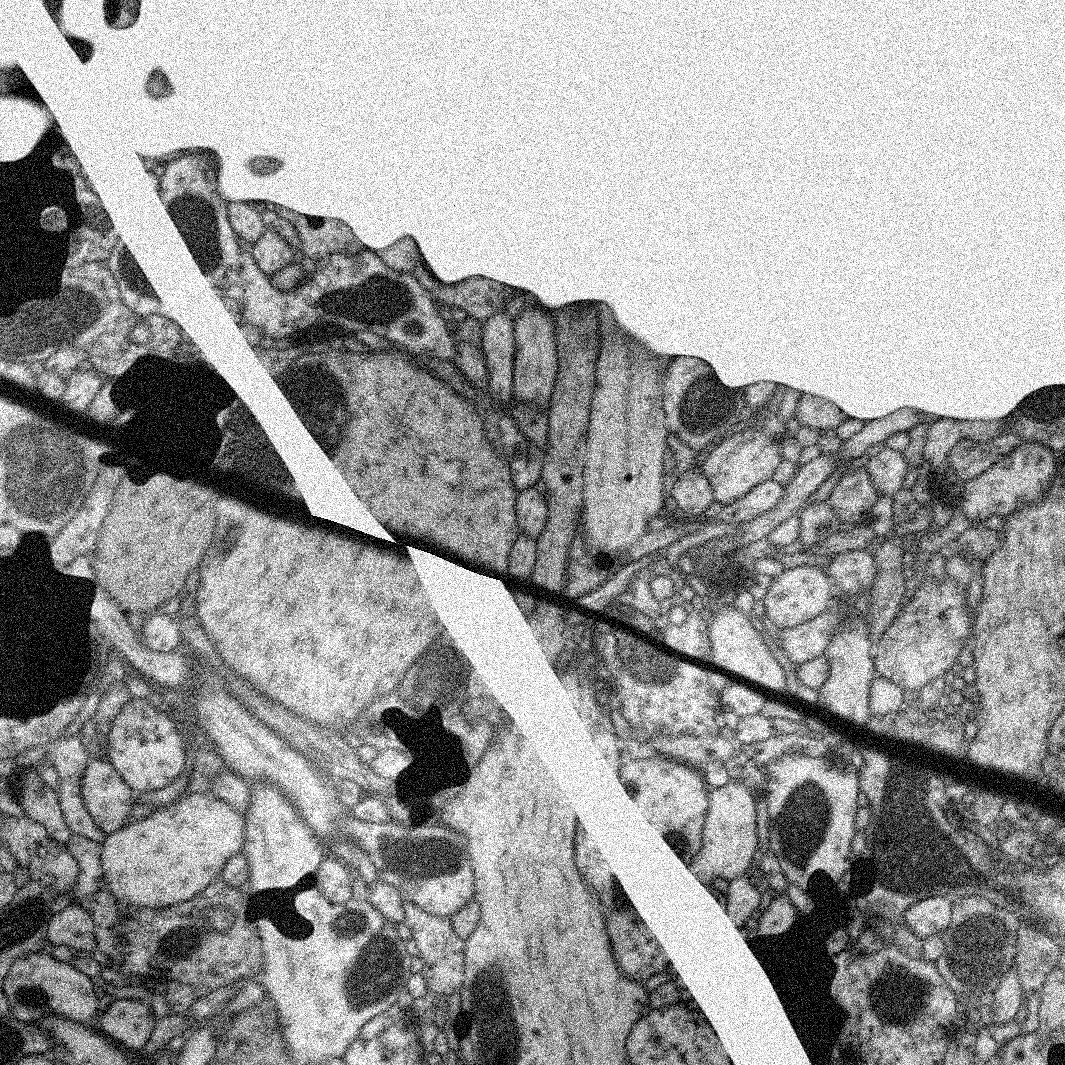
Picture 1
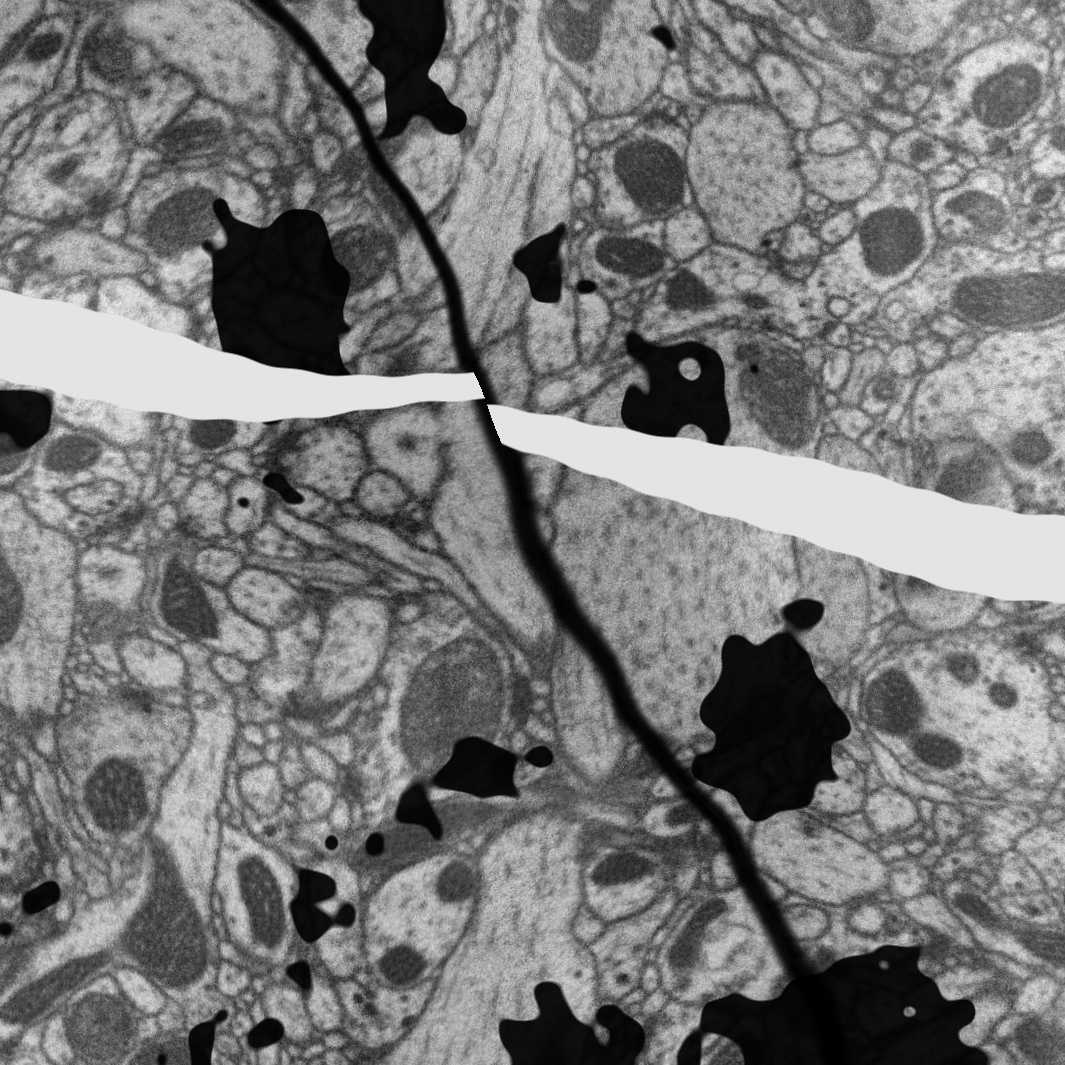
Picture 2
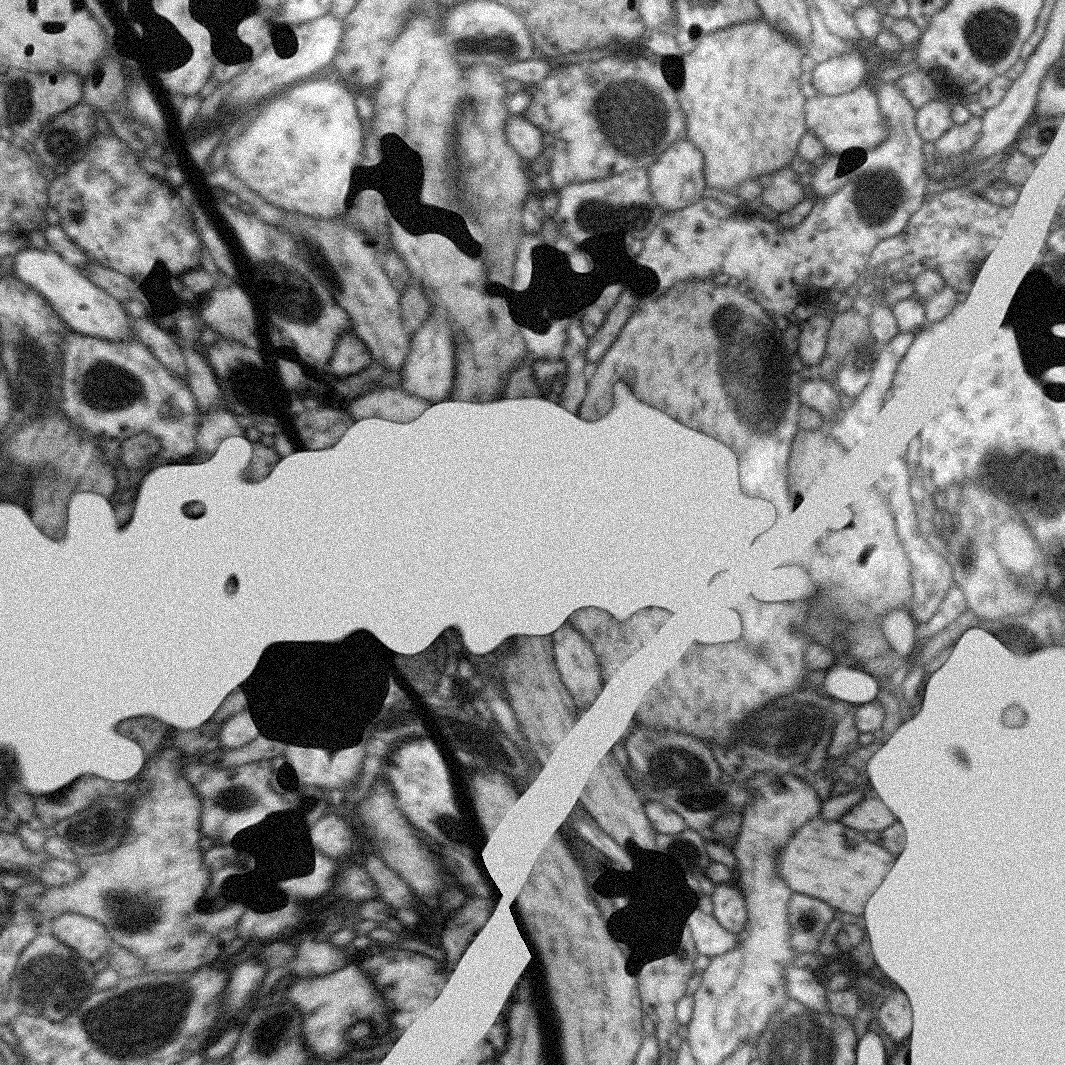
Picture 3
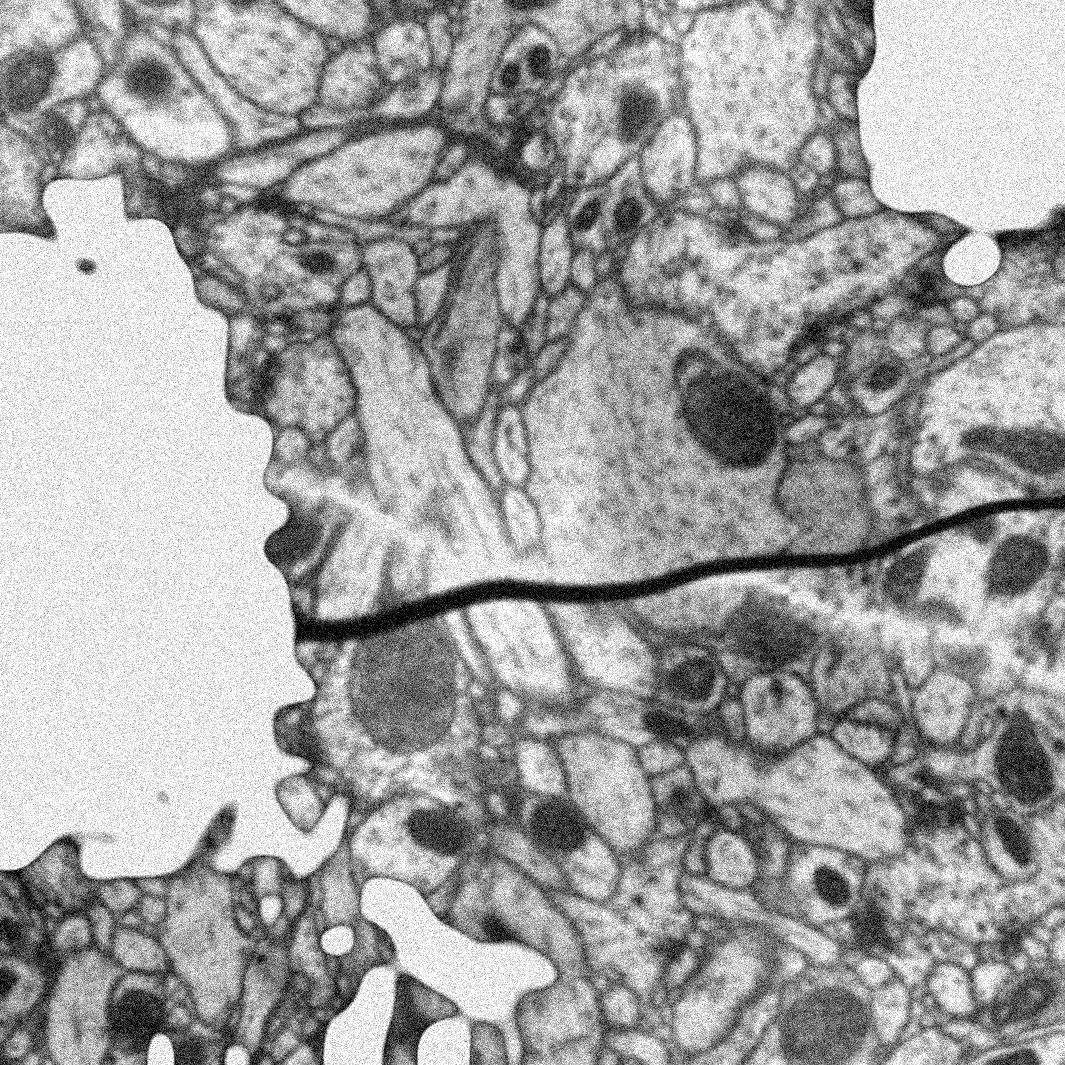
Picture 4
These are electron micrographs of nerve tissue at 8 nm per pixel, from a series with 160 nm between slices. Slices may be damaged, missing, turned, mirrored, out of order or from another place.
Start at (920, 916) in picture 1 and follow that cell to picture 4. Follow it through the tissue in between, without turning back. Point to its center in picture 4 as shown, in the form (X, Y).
(131, 950)

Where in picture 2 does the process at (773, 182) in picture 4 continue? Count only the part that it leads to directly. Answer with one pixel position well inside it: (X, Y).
(801, 246)

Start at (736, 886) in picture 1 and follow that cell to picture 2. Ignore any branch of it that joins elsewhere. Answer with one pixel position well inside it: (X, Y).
(324, 1009)

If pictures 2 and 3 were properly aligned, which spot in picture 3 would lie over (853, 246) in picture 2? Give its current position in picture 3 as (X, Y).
(844, 202)

